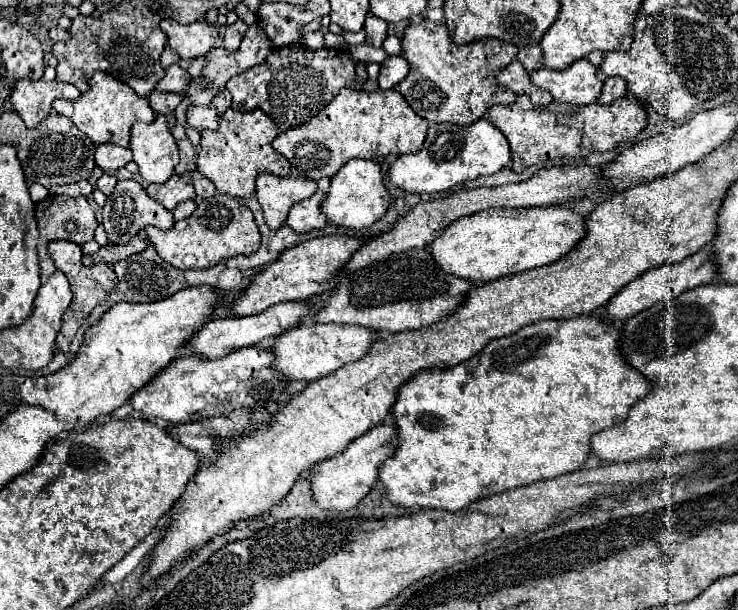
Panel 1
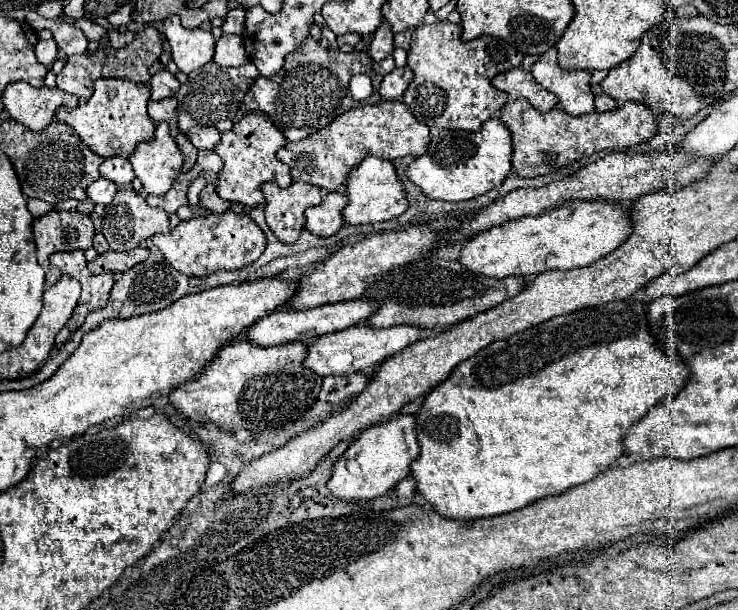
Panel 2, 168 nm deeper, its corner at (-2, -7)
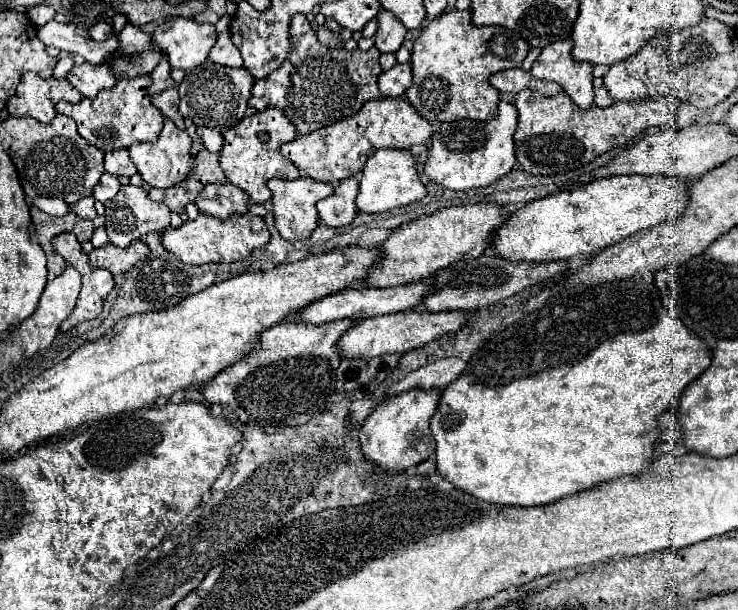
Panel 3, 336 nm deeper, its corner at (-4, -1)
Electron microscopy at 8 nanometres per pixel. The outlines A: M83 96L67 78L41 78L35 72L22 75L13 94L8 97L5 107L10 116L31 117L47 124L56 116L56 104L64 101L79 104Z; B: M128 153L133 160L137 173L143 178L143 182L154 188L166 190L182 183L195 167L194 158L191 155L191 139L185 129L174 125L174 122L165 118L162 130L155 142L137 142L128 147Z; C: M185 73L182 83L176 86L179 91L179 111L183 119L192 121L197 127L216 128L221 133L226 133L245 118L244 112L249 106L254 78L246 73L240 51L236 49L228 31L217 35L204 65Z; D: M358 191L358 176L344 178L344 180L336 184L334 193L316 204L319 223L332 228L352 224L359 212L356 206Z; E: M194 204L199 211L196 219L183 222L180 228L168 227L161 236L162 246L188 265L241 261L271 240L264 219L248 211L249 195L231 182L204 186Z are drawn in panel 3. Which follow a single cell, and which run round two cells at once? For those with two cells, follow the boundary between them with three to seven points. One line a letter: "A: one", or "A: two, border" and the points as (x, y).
A: one
B: one
C: two, border (208, 59), (233, 68), (243, 67)
D: one
E: two, border (199, 213), (215, 215), (222, 219), (236, 213), (248, 213)

